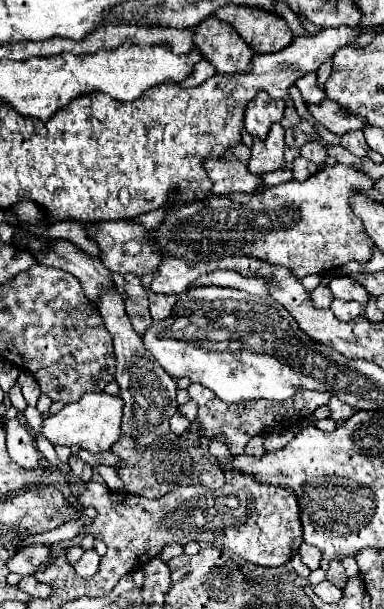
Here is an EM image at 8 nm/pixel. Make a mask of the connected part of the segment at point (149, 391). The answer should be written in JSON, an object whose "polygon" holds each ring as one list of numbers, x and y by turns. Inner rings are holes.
{"polygon":[[113,286,113,294,101,294,101,302,97,302,97,310,105,322,107,332,113,336,115,344,115,360,117,360,117,370,115,370,115,382,119,384,121,392,119,396,125,402,125,412,123,412,123,434,133,436,139,446,149,446,153,440,169,432,169,420,177,412,177,384,161,366,155,362,155,358,145,350,141,336,133,330,127,314,125,314,125,304]]}

